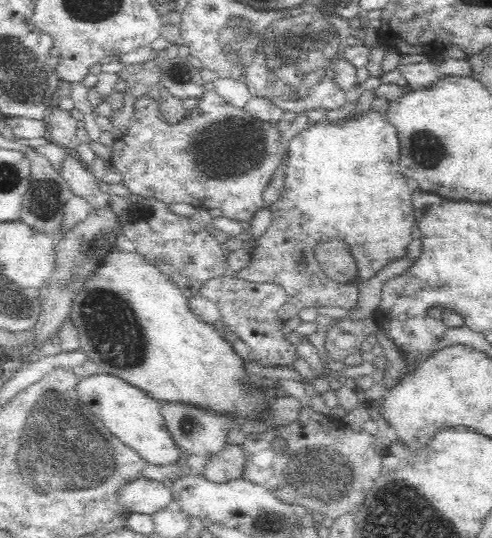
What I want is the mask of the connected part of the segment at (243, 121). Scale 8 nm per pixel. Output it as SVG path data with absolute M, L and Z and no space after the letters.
M210 86L206 93L199 98L196 107L187 110L186 118L178 124L171 125L162 122L160 120L159 111L157 105L153 103L149 97L142 97L138 99L134 105L134 113L131 118L130 124L124 134L118 136L111 145L111 160L113 167L118 170L118 173L122 175L122 184L130 191L131 194L140 195L142 197L153 197L160 203L188 203L188 205L194 205L196 208L219 208L224 217L237 221L238 223L250 222L254 214L258 209L264 206L262 199L262 193L266 185L272 179L276 169L284 162L284 155L286 155L286 143L280 141L282 130L284 126L272 126L264 121L258 120L254 116L250 116L244 109L238 109L229 103L226 103Z

